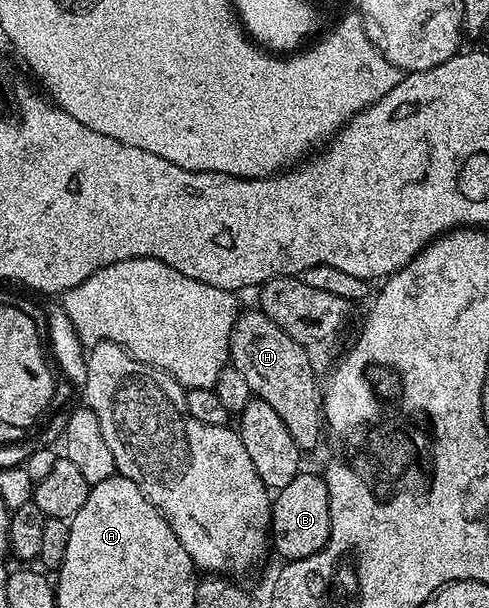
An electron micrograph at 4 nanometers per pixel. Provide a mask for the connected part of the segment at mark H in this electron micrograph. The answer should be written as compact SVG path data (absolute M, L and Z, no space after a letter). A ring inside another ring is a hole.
M258 309L240 310L229 337L230 366L236 367L245 381L249 381L252 396L276 411L277 417L293 437L300 452L307 453L325 435L325 420L321 410L321 383L315 380L315 367L304 344L293 341L285 329L281 329Z

